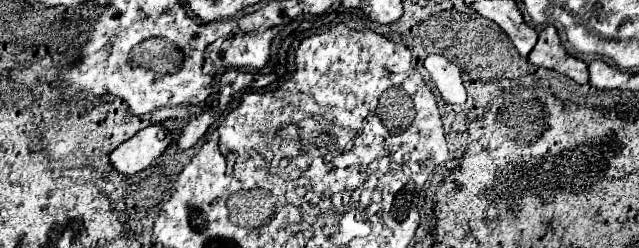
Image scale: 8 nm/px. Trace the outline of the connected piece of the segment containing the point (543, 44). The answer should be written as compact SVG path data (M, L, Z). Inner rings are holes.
M548 25L544 31L540 31L538 41L528 55L528 61L538 67L554 69L562 75L568 75L576 83L588 83L588 65L572 55L566 53L566 49L560 43L560 37L552 25Z

